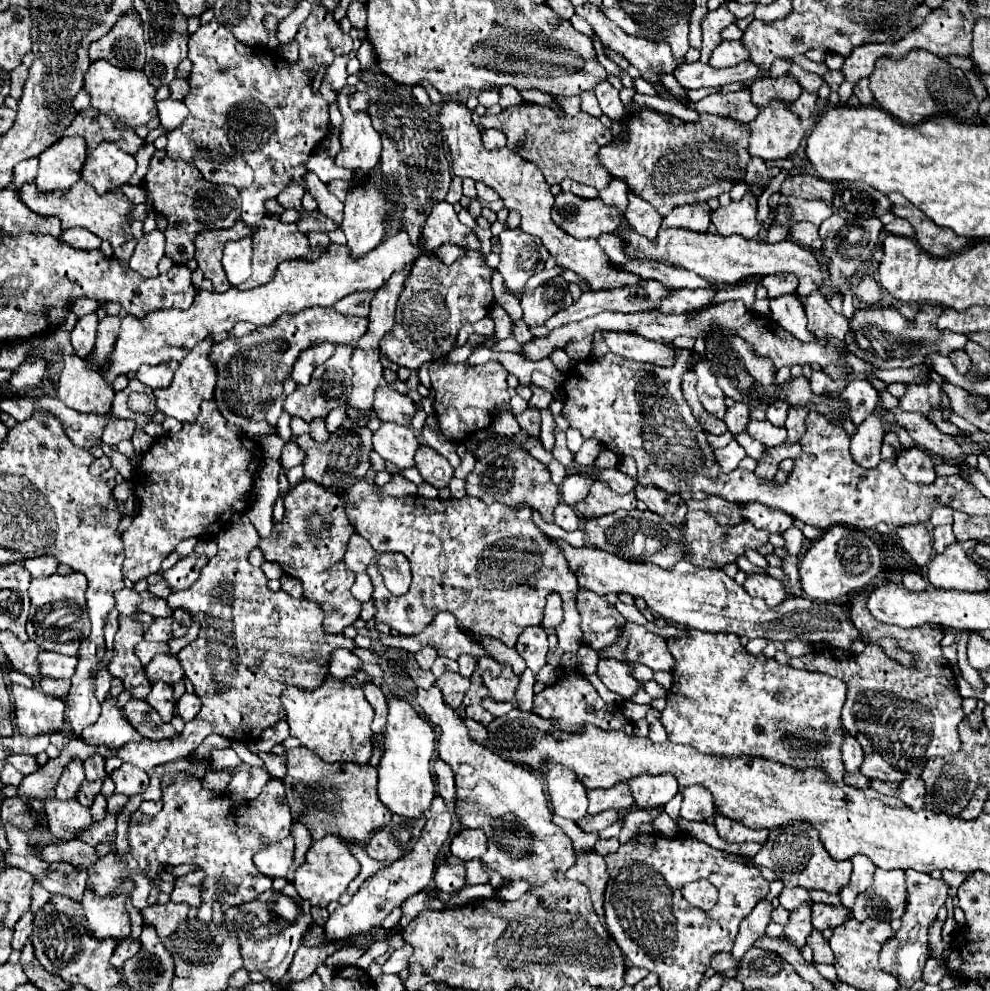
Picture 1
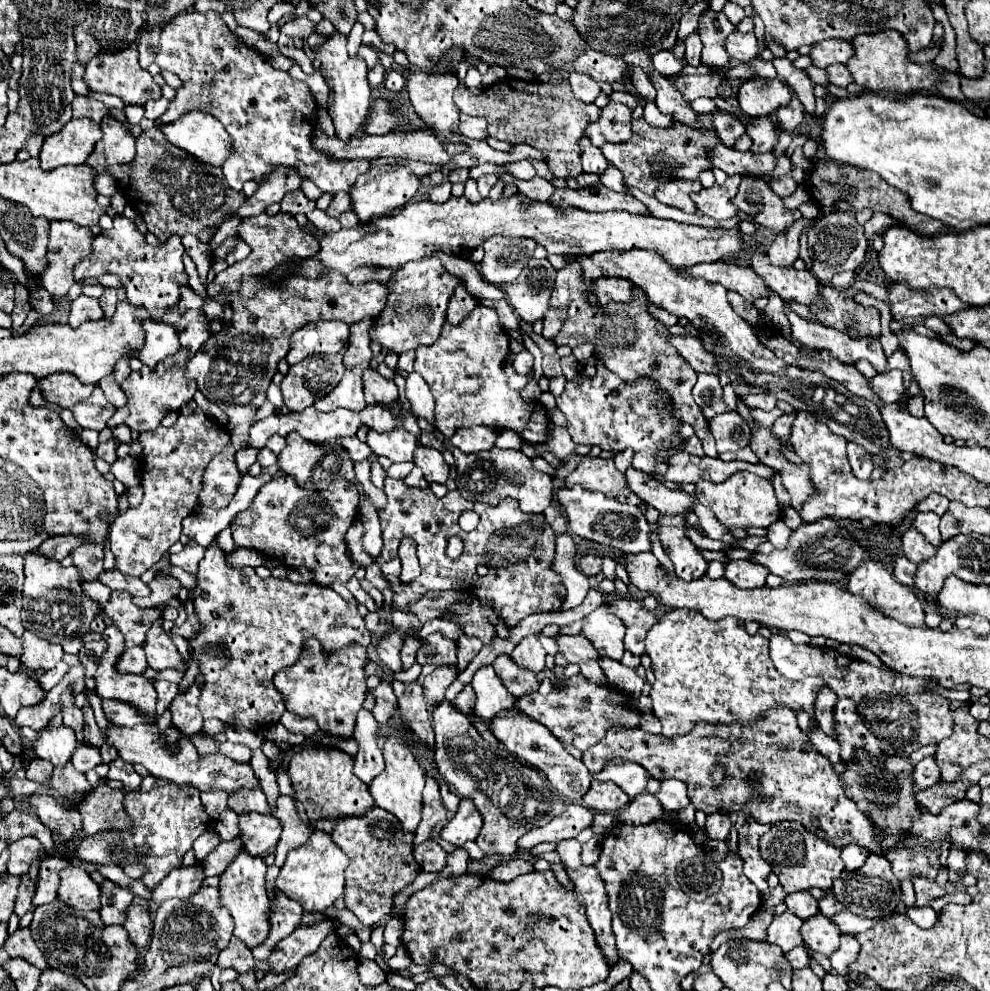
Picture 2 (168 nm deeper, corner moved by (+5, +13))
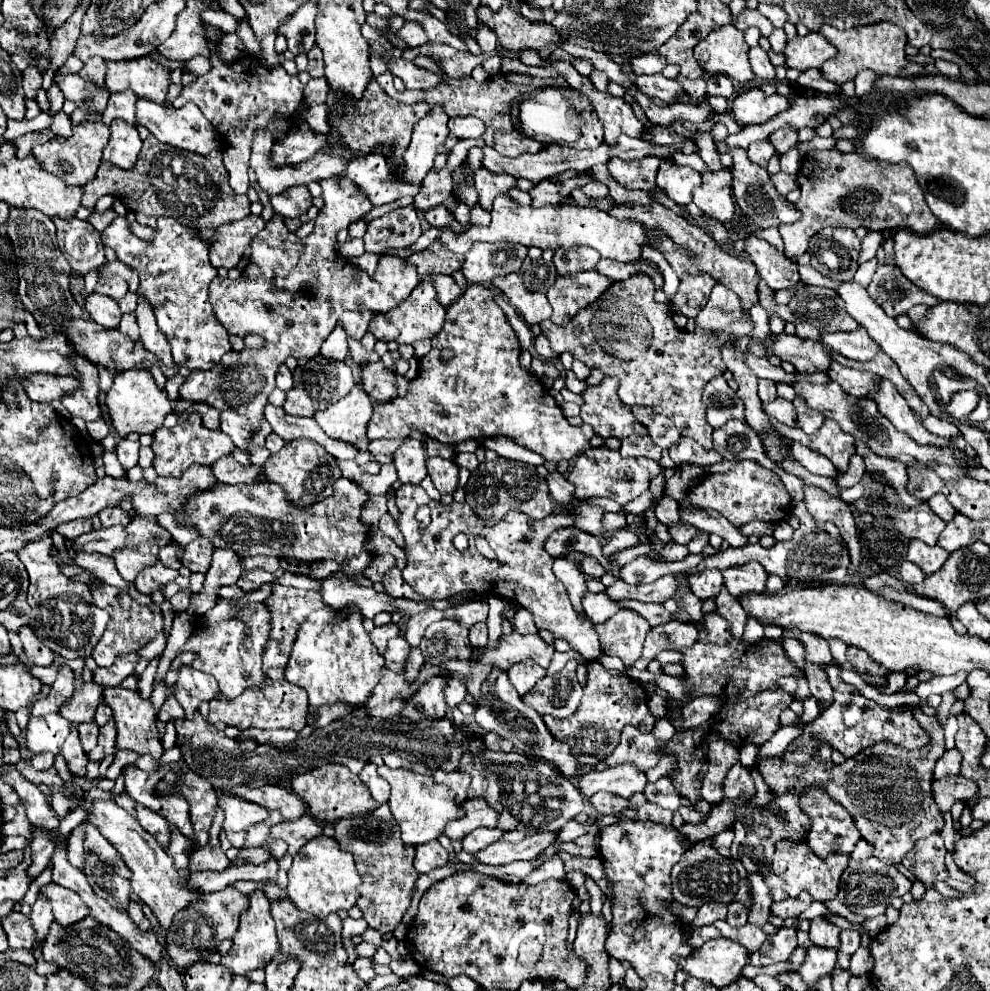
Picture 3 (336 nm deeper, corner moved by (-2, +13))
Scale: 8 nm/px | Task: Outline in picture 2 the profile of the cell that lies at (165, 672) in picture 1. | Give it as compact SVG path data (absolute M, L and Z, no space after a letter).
M129 648L123 658L119 660L119 670L131 672L131 674L143 674L147 670L147 660L143 658L143 648Z

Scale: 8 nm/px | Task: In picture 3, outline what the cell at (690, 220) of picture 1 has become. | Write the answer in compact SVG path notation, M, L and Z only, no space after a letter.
M666 158L658 168L656 184L658 184L658 188L666 190L666 194L670 194L670 198L674 198L674 202L688 204L688 202L692 202L692 198L690 198L692 190L702 184L702 176L694 168L680 166L672 158Z

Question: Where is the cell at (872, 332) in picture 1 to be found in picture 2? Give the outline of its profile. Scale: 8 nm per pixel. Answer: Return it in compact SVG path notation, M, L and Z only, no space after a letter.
M821 286L821 292L825 302L811 302L809 306L817 322L845 332L849 338L881 338L881 312L873 306L855 302L855 294L861 290Z

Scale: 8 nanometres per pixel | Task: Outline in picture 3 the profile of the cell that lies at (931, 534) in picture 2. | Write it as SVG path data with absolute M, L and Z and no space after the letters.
M920 504L914 508L908 508L894 516L894 528L906 538L906 540L922 540L930 546L938 542L940 532L944 530L946 522L942 522L928 504Z

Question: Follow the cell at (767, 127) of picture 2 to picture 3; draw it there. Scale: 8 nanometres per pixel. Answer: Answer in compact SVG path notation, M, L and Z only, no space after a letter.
M762 140L762 142L754 142L750 148L748 148L748 160L752 164L758 164L762 168L768 166L768 160L774 156L774 148L770 146L768 140Z

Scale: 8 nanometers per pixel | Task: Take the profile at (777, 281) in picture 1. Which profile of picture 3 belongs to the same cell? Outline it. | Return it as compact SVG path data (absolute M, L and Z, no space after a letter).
M836 148L832 150L812 150L802 158L802 166L796 174L796 182L800 188L800 198L794 202L796 210L802 214L798 222L794 224L782 224L780 226L780 236L784 240L784 250L786 256L800 256L808 250L808 242L810 238L826 228L826 226L842 226L842 228L860 228L864 226L866 230L912 230L912 232L930 232L934 228L938 228L938 218L934 218L934 214L930 212L930 208L924 202L924 192L916 182L914 170L908 162L900 162L900 164L886 164L886 162L878 162L878 160L870 160L864 154L846 154L840 152Z

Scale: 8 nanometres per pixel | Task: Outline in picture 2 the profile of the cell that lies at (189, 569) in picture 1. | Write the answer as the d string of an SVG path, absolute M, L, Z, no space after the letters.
M191 540L189 544L183 546L183 550L179 554L171 554L169 562L175 564L175 566L179 566L179 568L183 568L189 574L197 574L197 564L201 562L203 554L205 554L205 548L201 544L197 544L197 542Z

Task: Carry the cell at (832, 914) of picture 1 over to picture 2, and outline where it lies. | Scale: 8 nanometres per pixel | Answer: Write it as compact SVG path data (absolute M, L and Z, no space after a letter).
M809 892L789 894L789 896L785 898L785 906L787 906L795 916L799 916L801 920L807 920L807 918L819 914L819 904L817 904L817 900L815 900Z

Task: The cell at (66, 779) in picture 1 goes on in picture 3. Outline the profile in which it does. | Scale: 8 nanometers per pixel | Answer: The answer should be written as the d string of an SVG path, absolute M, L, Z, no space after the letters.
M46 714L46 716L30 716L26 726L26 744L28 750L34 754L52 752L60 754L62 742L70 734L70 722L60 714Z

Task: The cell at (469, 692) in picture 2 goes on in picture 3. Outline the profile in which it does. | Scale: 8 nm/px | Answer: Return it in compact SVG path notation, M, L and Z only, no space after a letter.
M450 678L446 680L446 686L444 686L444 700L448 706L458 706L466 696L466 684L458 678Z

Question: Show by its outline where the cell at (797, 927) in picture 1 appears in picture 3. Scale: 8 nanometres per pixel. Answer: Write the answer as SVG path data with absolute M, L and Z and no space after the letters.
M782 926L774 936L770 936L760 948L760 962L762 966L770 966L776 962L784 962L790 958L792 950L798 946L796 930Z

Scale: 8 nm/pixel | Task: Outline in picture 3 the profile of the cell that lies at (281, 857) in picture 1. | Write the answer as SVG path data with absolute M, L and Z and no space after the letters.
M218 794L218 806L224 810L222 830L226 832L226 838L236 848L244 846L248 826L258 824L264 818L268 818L268 810L262 810L258 804L246 802L246 800L238 798L238 796Z

